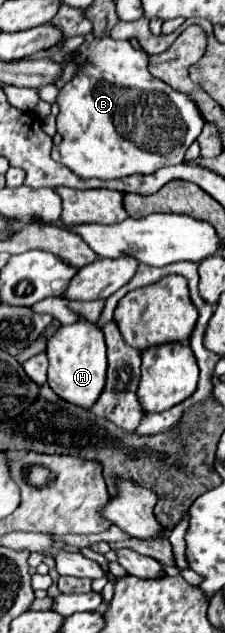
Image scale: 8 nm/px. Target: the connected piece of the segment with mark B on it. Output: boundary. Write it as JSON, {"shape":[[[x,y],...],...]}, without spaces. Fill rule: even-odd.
{"shape":[[[94,37],[74,51],[72,61],[78,65],[78,71],[56,97],[60,107],[56,129],[62,135],[62,143],[52,149],[54,161],[66,165],[84,179],[122,179],[134,173],[154,173],[158,167],[184,161],[184,153],[200,135],[204,121],[188,95],[174,91],[148,73],[146,59],[148,53],[134,49],[130,41],[114,41],[112,37]]]}

